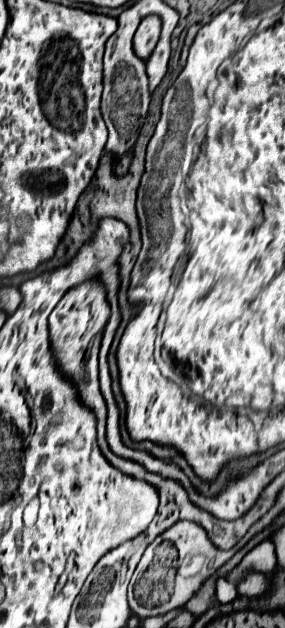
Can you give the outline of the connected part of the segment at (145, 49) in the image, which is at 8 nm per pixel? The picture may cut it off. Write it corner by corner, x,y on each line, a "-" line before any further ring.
148,16
142,20
140,28
134,34
134,52
140,60
148,60
152,50
158,44
160,38
160,18
158,16

